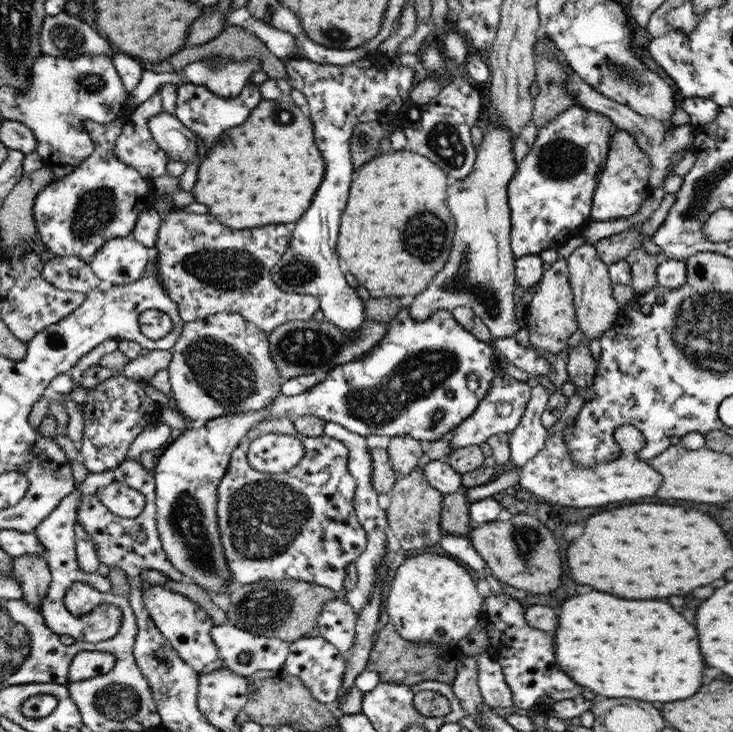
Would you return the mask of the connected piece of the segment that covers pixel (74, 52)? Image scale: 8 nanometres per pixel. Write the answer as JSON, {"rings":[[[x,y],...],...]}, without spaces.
{"rings":[[[64,11],[44,18],[40,28],[40,51],[44,55],[62,59],[100,53],[115,54],[107,40],[92,27]]]}

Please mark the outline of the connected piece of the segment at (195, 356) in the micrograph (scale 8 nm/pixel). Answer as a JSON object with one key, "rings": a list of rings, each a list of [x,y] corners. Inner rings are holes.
{"rings":[[[220,312],[203,319],[185,322],[172,350],[172,362],[168,365],[172,406],[187,420],[189,426],[204,424],[218,416],[258,412],[274,402],[283,384],[278,367],[270,357],[269,333],[236,312]]]}

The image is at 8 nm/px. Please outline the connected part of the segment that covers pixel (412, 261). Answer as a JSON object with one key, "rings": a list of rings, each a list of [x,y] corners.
{"rings":[[[408,150],[380,154],[356,172],[350,200],[342,214],[338,254],[371,298],[396,297],[408,301],[430,284],[434,274],[448,262],[452,250],[454,224],[446,206],[450,178],[428,158]]]}

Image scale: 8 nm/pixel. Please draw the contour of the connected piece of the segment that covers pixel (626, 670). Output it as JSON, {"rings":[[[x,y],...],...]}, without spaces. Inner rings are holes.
{"rings":[[[604,592],[580,594],[580,596],[574,596],[574,598],[564,602],[562,612],[560,612],[560,624],[558,624],[558,630],[556,630],[556,654],[558,654],[558,665],[562,670],[570,674],[572,679],[576,680],[578,684],[590,688],[592,692],[602,694],[606,698],[622,698],[622,696],[626,696],[626,698],[638,698],[638,700],[646,700],[646,702],[674,702],[674,700],[682,700],[682,698],[694,696],[696,690],[704,682],[704,668],[706,668],[704,658],[700,654],[696,626],[688,624],[686,618],[672,608],[672,604],[662,602],[662,600],[626,600],[626,598],[618,598],[618,596],[612,596],[612,594],[604,594]]]}

